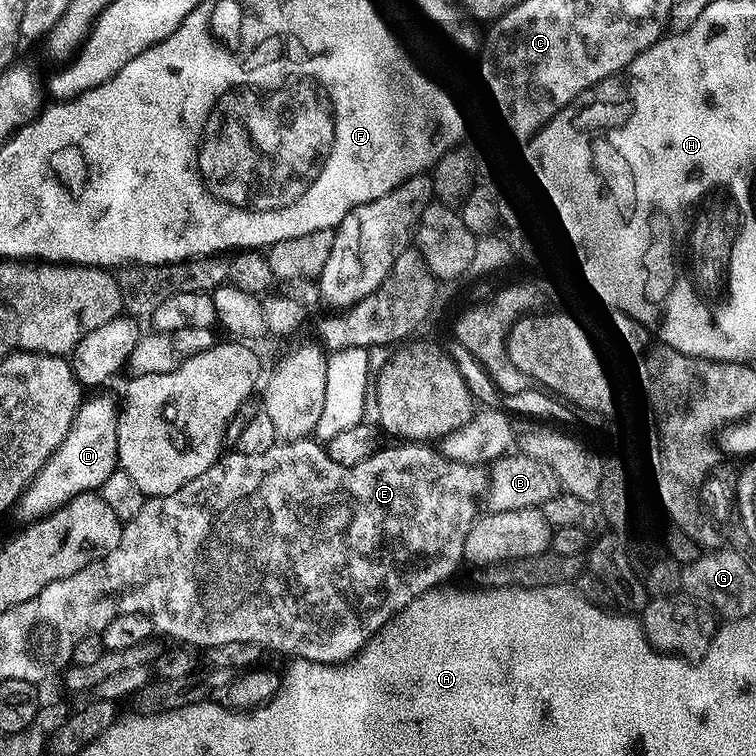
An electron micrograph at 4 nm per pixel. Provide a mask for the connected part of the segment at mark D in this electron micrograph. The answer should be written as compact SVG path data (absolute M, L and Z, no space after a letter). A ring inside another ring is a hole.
M92 394L89 396L92 396L83 401L81 403L80 409L76 412L76 420L72 424L71 430L68 431L68 434L66 438L64 439L64 442L62 446L58 448L58 450L55 451L55 454L49 458L46 466L42 468L39 474L36 475L35 479L32 480L32 483L28 485L28 491L26 493L26 501L28 500L28 504L30 507L35 508L38 514L47 514L49 512L56 511L57 508L61 508L63 504L66 502L70 502L72 499L74 499L75 496L80 496L84 492L96 492L99 488L104 485L106 482L106 478L110 478L110 474L114 471L117 471L118 468L118 461L116 458L116 451L118 450L118 442L116 441L116 422L118 419L118 404L116 401L116 404L114 401L111 400L108 396L96 396L100 394Z

